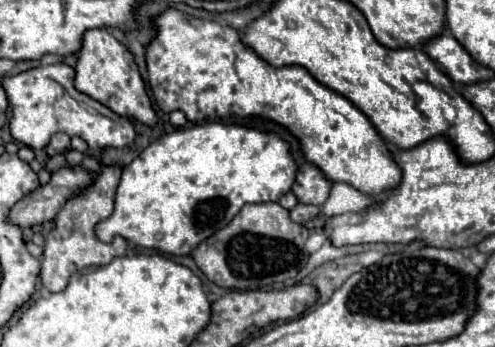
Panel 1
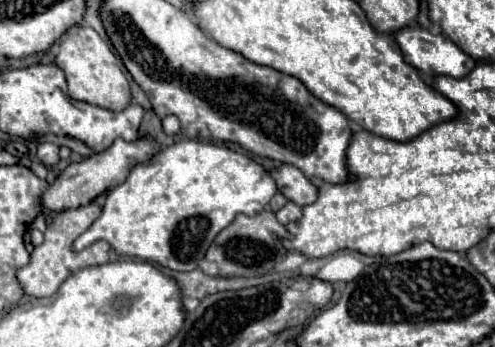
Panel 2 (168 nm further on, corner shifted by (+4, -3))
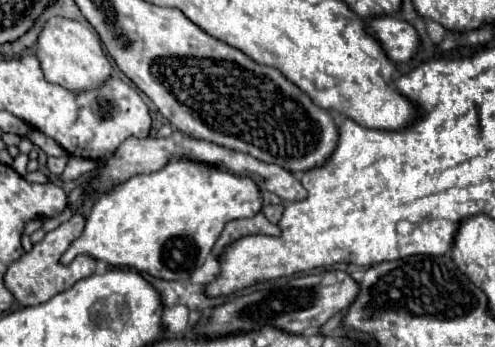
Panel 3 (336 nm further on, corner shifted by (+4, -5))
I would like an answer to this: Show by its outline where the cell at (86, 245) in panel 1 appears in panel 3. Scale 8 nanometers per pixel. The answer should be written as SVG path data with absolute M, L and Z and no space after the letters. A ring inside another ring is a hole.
M76 213L76 215L72 215L70 221L62 223L58 229L46 233L46 237L40 243L34 243L28 253L24 253L20 259L10 263L10 267L6 269L6 275L4 275L4 283L6 283L6 289L14 295L14 299L20 305L30 307L30 305L44 303L46 299L54 297L58 291L64 291L66 287L72 287L78 279L86 279L86 277L90 277L94 273L96 261L92 257L88 257L88 255L76 257L70 265L60 263L62 253L68 249L68 245L74 239L80 237L82 231L84 231L84 217Z

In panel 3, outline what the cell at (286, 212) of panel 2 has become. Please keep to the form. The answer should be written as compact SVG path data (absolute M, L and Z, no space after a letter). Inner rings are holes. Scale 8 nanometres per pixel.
M264 205L262 213L266 215L266 219L270 223L278 223L280 217L282 217L282 213L284 213L284 205Z

